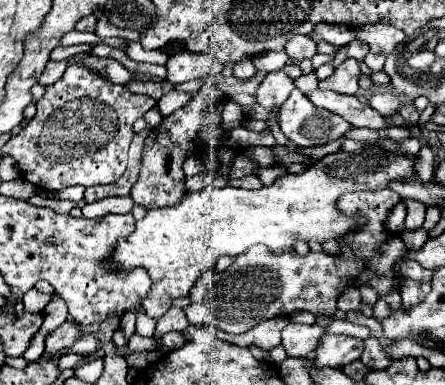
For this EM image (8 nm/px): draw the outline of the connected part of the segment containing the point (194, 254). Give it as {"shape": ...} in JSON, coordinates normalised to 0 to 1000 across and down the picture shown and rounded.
{"shape":[[[762,390],[721,410],[681,452],[640,452],[587,494],[465,483],[443,499],[420,499],[393,535],[330,545],[326,566],[308,577],[303,603],[290,608],[290,618],[263,623],[263,639],[245,665],[245,691],[272,706],[321,696],[339,722],[339,748],[330,769],[317,774],[317,800],[335,821],[362,826],[393,774],[425,764],[443,722],[474,701],[492,665],[537,665],[569,634],[596,634],[613,655],[627,655],[654,644],[663,623],[762,623],[816,577],[811,561],[766,561],[753,540],[753,525],[771,499],[861,494],[874,483],[874,468],[924,462],[928,447],[928,426],[888,395]]]}

